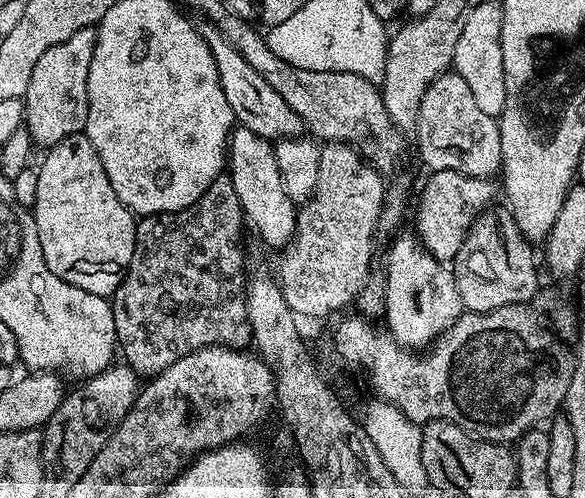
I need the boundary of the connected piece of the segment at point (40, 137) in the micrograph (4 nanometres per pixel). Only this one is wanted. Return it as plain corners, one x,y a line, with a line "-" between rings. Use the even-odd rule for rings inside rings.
83,28
78,34
70,34
66,42
58,42
58,46
50,46
42,58
34,66
34,74
30,74
30,86
26,86
24,102
24,123
33,145
47,150
54,147
62,138
84,132
88,117
88,75
90,74
90,58
94,58
96,45
96,28

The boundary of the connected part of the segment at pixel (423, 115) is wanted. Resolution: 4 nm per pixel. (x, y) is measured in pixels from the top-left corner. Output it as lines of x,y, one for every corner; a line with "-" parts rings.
455,70
443,72
426,90
422,96
422,106
418,110
418,122
414,129
414,137
420,146
420,160
428,170
454,170
463,176
483,176
492,178
501,171
504,159
502,158
502,138
497,117
486,114
478,107
470,86
458,75

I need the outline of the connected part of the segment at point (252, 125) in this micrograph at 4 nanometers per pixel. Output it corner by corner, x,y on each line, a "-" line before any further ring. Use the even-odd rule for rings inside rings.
205,23
200,33
210,46
210,54
214,54
218,78
222,82
222,94
226,94
226,102
230,102
230,110
236,115
239,127
254,130
254,134
273,142
301,135
305,131
302,118
298,118
298,114
286,106
286,98
282,98
282,94
278,94
278,90
274,90
274,86
270,86
270,82
266,82
266,78
262,78
262,74
258,74
258,70
254,70
254,66
250,66
242,54
238,54
238,50
234,50
234,46
230,46
215,24

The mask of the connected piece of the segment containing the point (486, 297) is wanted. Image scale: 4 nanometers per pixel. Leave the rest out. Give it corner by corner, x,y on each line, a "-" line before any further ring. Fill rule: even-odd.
489,206
477,216
462,242
462,250
458,250
456,259
450,264
458,286
458,294
465,309
470,312
489,312
511,304
527,304
538,296
536,287
539,286
540,280
536,277
537,253
536,256
532,253
533,245
518,230
511,210
507,206
496,207

